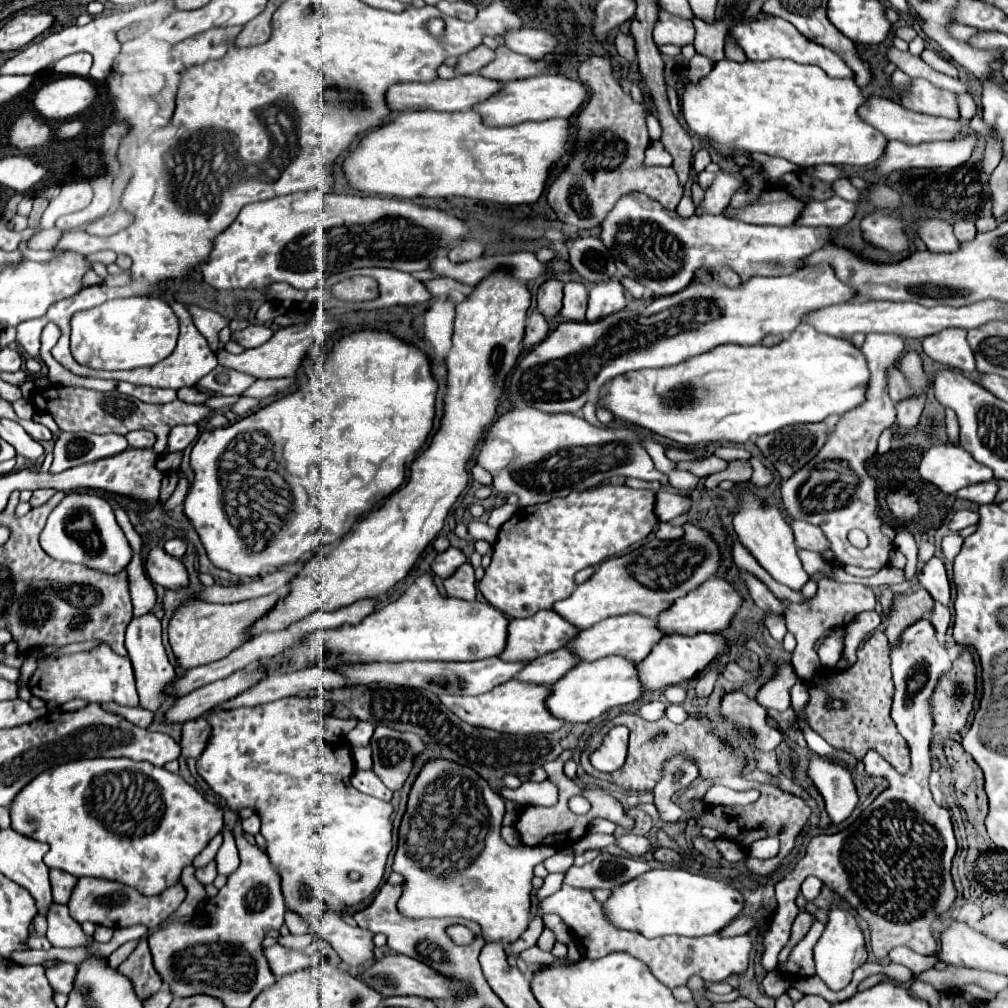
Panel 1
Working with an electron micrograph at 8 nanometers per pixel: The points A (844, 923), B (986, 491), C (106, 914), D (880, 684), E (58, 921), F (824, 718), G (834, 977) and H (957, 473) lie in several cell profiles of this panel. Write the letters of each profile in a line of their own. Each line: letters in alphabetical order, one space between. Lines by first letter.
A G
B
C
D F
E
H

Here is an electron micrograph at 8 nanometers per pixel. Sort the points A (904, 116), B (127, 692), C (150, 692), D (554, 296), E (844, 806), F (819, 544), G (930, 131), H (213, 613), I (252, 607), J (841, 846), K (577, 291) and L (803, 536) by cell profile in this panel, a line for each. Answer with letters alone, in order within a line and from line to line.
A G
B
C
D
E
F L
H I
J
K

